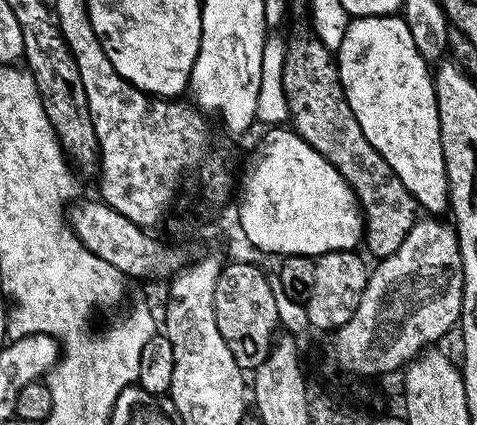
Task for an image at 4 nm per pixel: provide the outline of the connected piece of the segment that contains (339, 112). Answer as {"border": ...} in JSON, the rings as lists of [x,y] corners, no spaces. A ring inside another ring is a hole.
{"border":[[[310,32],[299,33],[292,41],[286,42],[287,54],[283,64],[283,86],[285,87],[285,99],[287,100],[287,116],[290,128],[295,133],[313,147],[313,151],[320,153],[351,185],[351,190],[355,192],[355,198],[359,200],[359,208],[363,211],[363,241],[369,252],[375,259],[382,259],[393,255],[401,243],[405,243],[405,235],[415,225],[417,220],[417,206],[415,197],[397,179],[397,171],[385,163],[385,159],[372,147],[369,139],[361,131],[361,123],[353,115],[349,107],[347,97],[343,93],[343,84],[339,78],[339,66],[332,50],[328,49],[318,36]]]}

